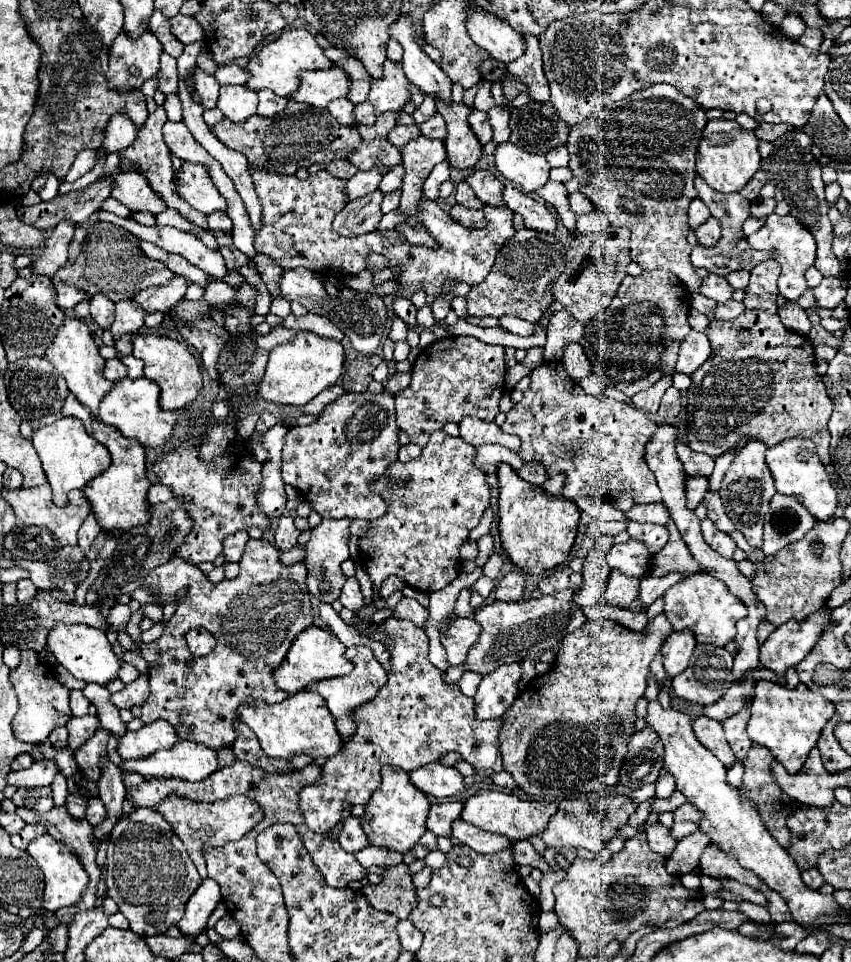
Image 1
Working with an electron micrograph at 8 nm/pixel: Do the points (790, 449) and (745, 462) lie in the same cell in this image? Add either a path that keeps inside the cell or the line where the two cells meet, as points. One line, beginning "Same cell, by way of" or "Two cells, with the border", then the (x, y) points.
Two cells, with the border (768, 447), (765, 460), (767, 461), (767, 466), (769, 466), (769, 470), (771, 470), (772, 477), (775, 479), (777, 493)

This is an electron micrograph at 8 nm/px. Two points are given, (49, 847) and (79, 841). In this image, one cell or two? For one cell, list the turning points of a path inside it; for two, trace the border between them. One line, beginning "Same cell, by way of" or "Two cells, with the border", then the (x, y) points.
Two cells, with the border (49, 832), (52, 833), (52, 835), (54, 835), (56, 839), (60, 840), (64, 845), (66, 845)

